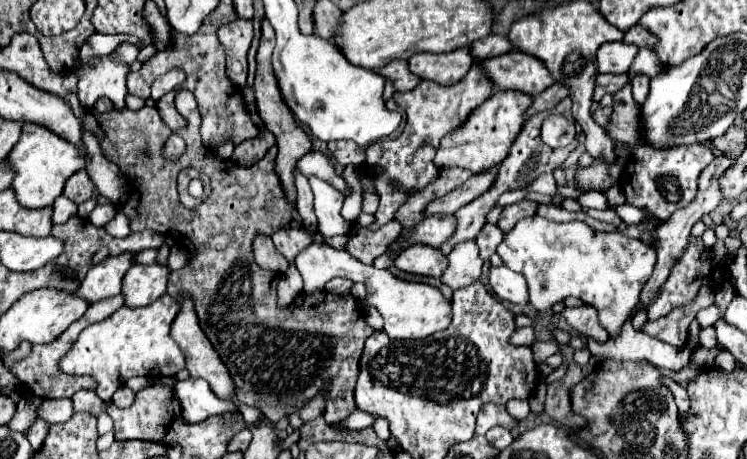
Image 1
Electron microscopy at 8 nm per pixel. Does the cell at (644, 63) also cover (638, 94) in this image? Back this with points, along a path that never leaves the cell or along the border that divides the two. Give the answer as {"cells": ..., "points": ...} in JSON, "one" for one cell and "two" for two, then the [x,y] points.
{"cells":"two","points":[[630,84],[633,81],[633,78],[639,77],[640,75],[648,76],[650,79]]}

